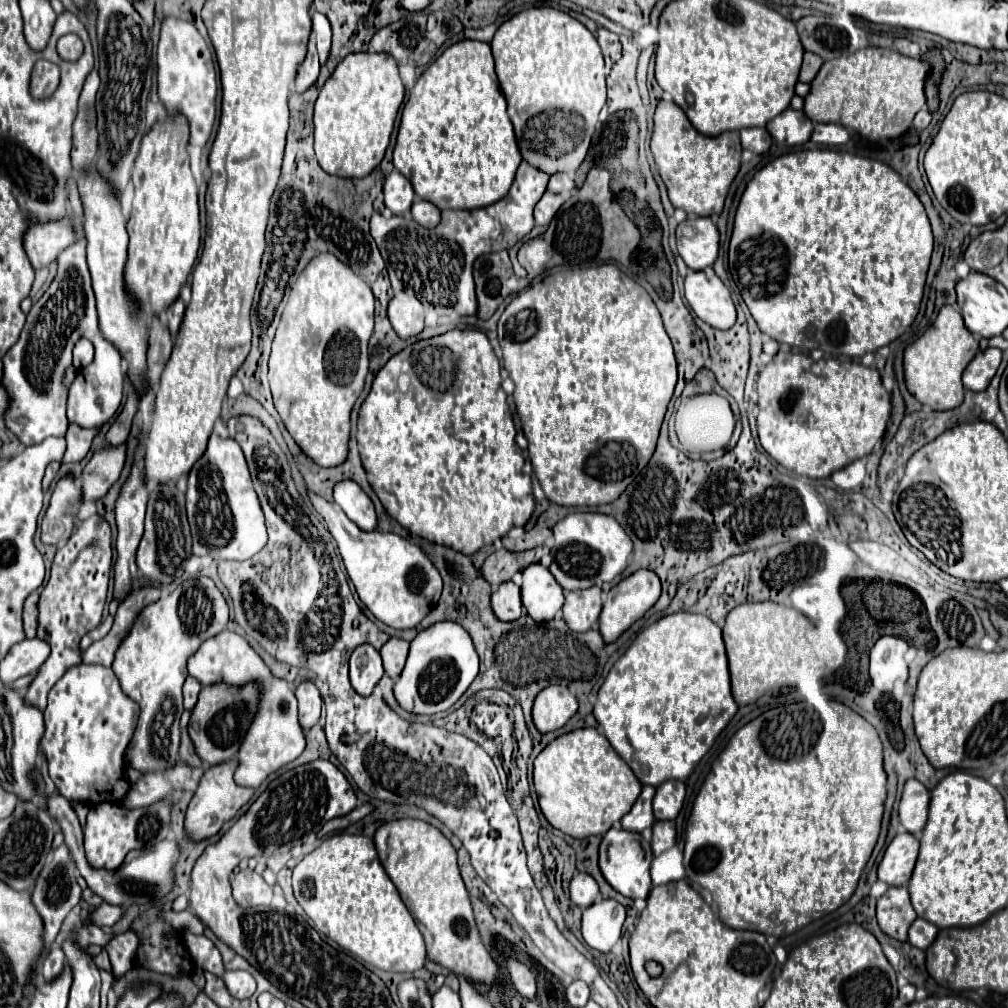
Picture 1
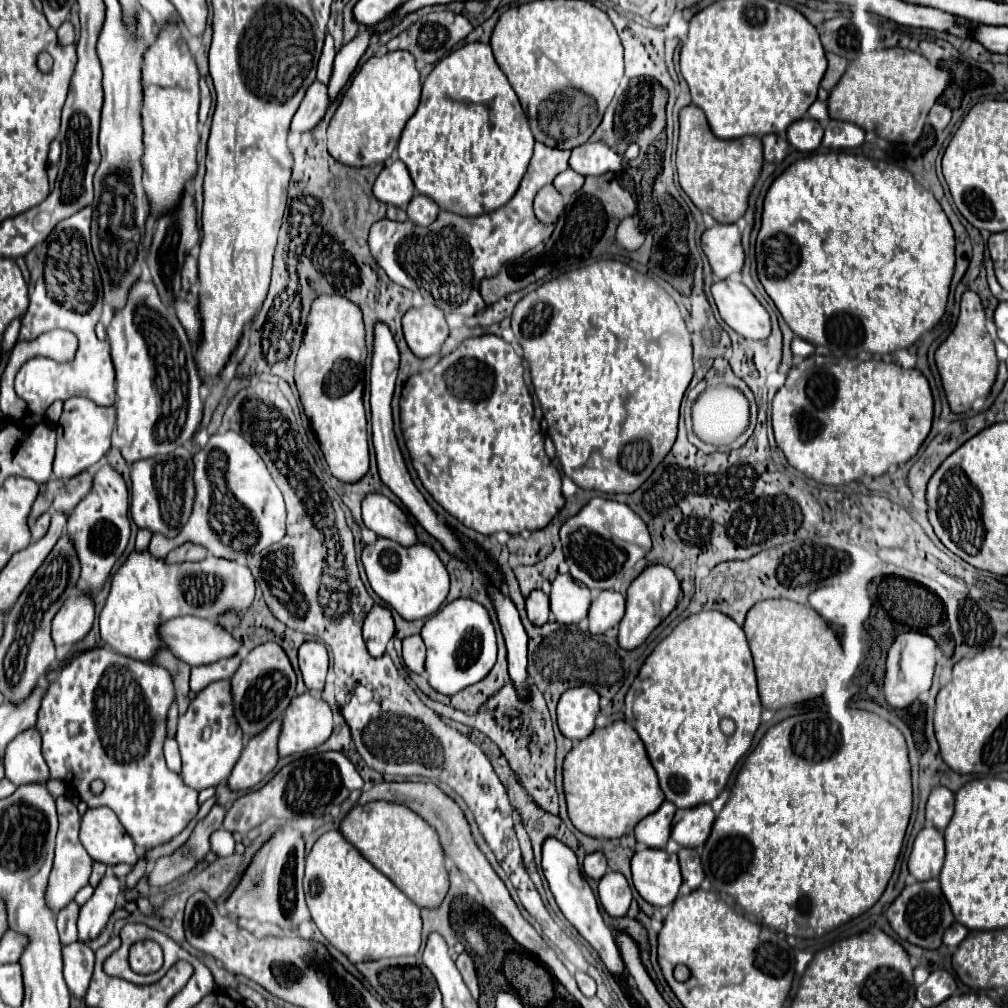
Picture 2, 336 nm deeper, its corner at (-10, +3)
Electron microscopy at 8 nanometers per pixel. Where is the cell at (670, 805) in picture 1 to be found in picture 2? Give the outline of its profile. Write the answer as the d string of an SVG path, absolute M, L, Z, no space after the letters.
M700 805L692 809L680 809L672 821L671 838L678 847L698 849L704 847L714 823L714 811L710 805Z

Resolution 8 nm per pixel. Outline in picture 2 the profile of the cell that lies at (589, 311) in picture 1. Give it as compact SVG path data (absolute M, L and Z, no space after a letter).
M604 259L562 273L520 299L512 311L512 331L530 363L564 475L582 489L634 493L672 449L680 403L694 375L692 339L674 299L630 265Z

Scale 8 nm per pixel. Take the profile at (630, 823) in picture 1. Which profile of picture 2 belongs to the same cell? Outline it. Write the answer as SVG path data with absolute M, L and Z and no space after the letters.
M664 801L656 813L644 817L636 825L636 841L650 849L664 849L666 841L670 839L674 813L676 813L676 805L672 805L670 801Z

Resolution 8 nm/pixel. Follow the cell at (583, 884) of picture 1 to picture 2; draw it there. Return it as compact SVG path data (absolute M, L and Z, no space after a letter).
M596 851L596 853L588 853L586 855L586 859L584 859L584 873L588 875L588 877L592 877L592 879L602 879L604 877L604 873L606 873L606 857L604 857L604 853L600 853L600 851Z

